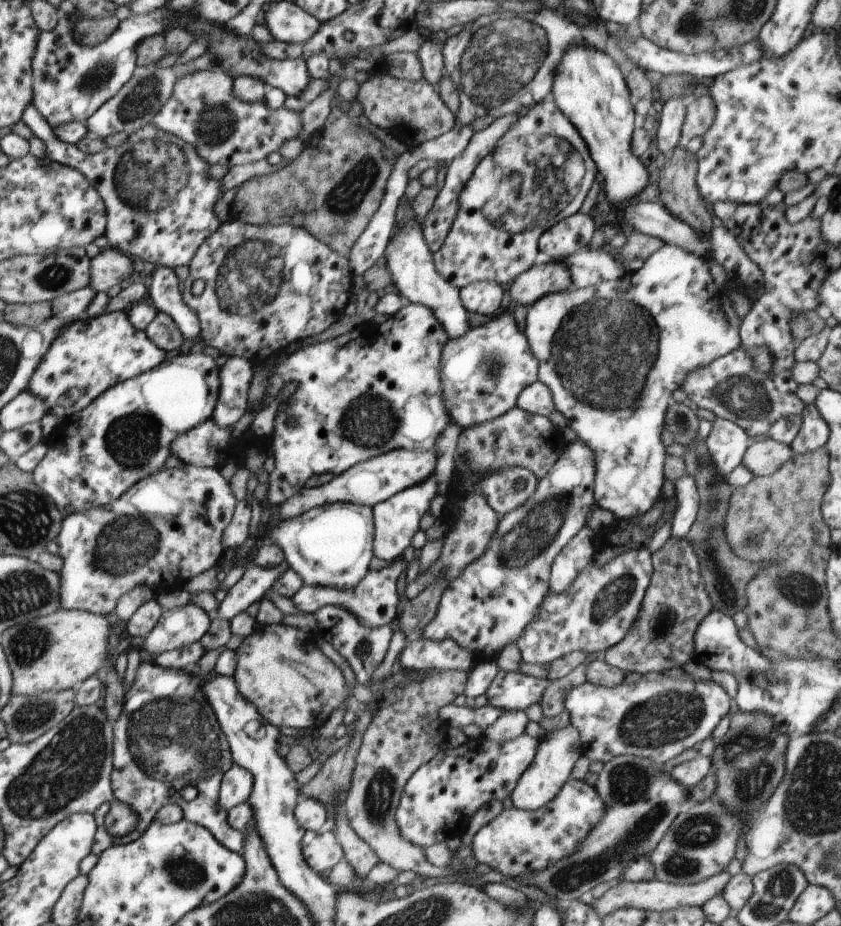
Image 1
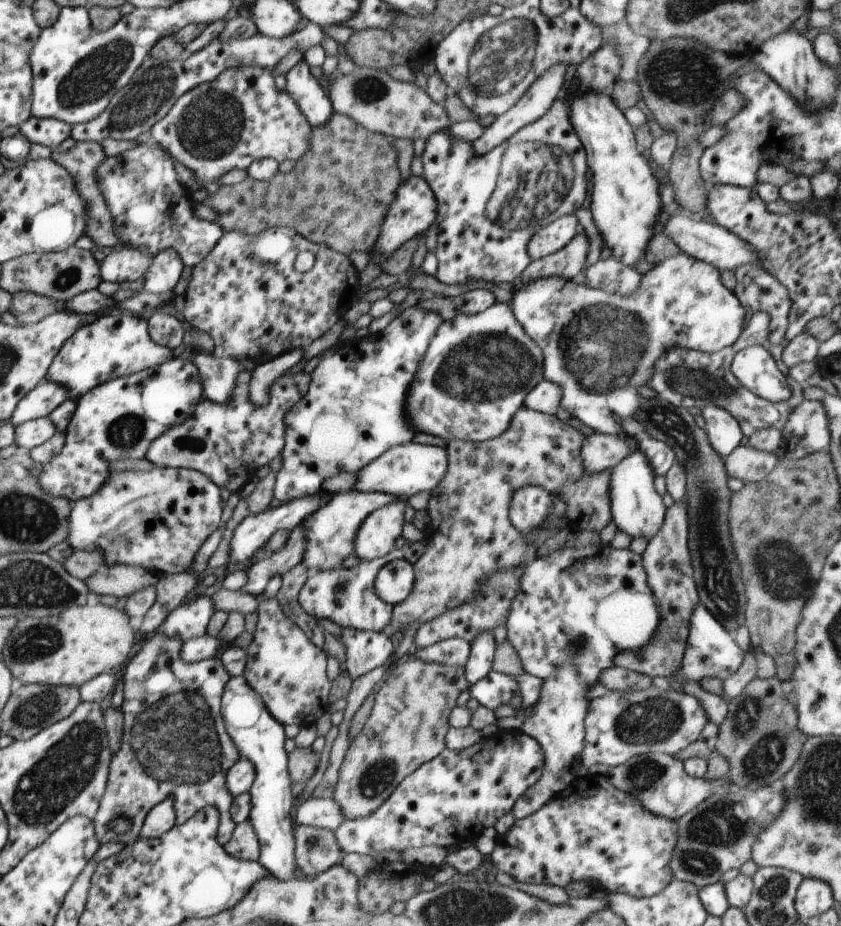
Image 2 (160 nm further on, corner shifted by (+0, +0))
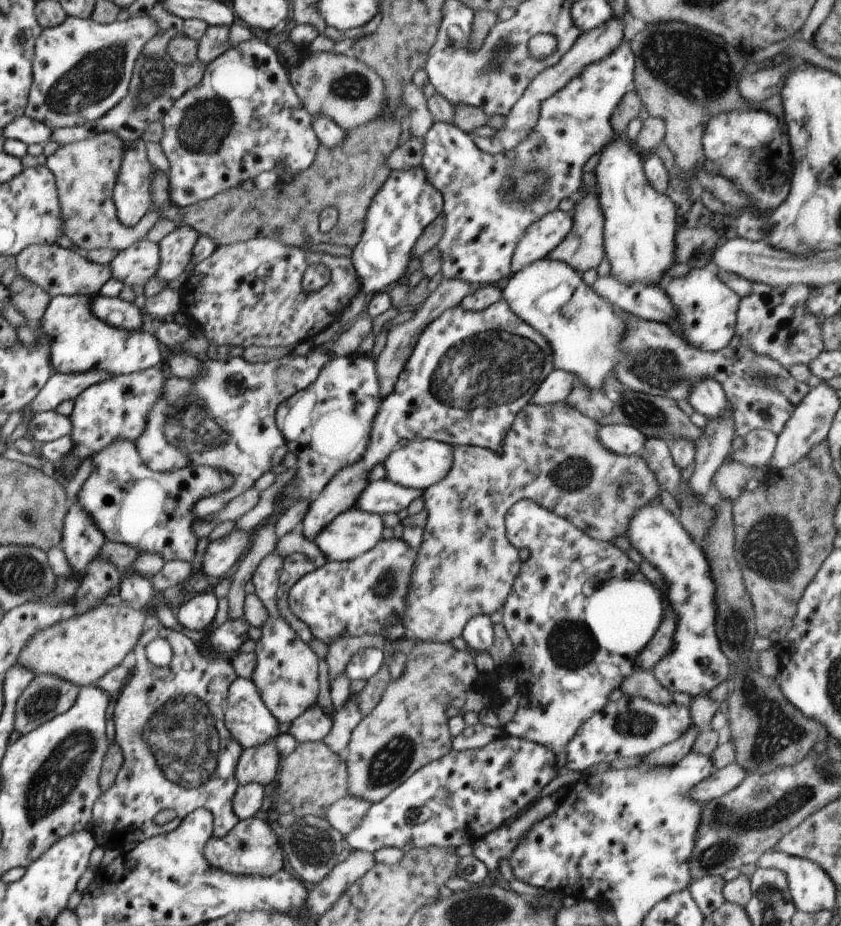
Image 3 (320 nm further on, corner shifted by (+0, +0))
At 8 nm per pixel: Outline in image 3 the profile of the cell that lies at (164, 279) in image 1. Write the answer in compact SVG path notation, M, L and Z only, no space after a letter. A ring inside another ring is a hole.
M182 224L160 242L161 264L155 277L167 280L177 278L193 258L193 250L200 233L190 225Z

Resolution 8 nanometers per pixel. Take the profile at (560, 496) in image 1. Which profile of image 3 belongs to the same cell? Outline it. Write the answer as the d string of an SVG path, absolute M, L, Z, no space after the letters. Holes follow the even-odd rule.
M618 423L600 426L598 436L604 448L624 456L641 455L647 439L634 426Z

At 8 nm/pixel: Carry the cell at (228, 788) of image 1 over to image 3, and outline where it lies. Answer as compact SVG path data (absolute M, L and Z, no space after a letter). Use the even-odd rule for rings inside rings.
M276 739L243 749L236 765L235 777L240 785L257 782L275 785L279 764L282 761L276 749Z

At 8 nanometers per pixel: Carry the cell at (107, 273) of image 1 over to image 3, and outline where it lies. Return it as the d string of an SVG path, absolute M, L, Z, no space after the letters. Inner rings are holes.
M147 238L136 241L111 261L111 272L116 280L129 287L145 285L159 270L159 252L159 243Z

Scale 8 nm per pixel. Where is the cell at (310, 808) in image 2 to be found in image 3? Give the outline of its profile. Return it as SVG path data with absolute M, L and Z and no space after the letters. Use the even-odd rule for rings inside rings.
M348 794L329 807L322 818L326 818L338 832L346 836L360 826L371 806L366 799Z

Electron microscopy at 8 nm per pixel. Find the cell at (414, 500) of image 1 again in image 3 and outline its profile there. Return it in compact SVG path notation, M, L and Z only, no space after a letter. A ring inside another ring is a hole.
M349 508L323 526L313 542L328 561L347 561L384 539L382 527L379 513Z

